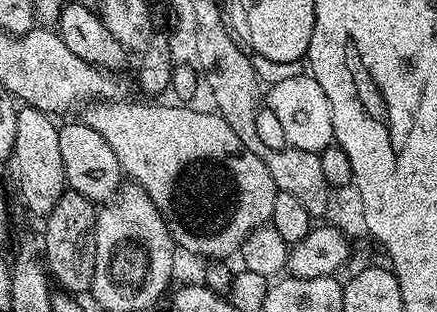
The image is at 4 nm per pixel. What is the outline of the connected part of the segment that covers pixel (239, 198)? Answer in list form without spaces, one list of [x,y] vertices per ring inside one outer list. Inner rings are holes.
[[[127,101],[88,102],[82,107],[81,121],[98,132],[109,143],[109,148],[117,152],[117,164],[124,175],[134,185],[145,188],[180,251],[188,250],[208,260],[227,260],[230,254],[238,255],[244,240],[258,226],[268,225],[273,216],[276,189],[269,168],[243,147],[241,140],[237,140],[237,132],[229,128],[218,112],[190,110],[187,104],[150,106],[147,102]]]

